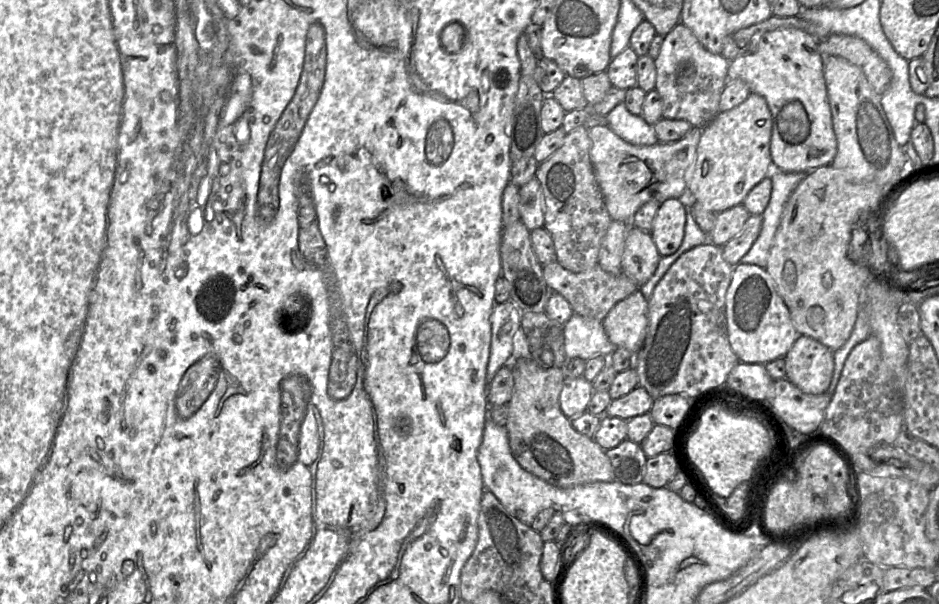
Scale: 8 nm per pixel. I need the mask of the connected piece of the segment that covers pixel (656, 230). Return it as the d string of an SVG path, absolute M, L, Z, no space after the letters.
M678 198L660 204L651 236L661 256L674 254L682 244L686 227L686 207Z

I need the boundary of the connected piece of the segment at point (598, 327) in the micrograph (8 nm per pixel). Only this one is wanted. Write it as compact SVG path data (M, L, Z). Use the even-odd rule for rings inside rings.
M573 313L563 325L565 355L584 361L597 356L610 355L617 348L607 337L602 321L587 319Z

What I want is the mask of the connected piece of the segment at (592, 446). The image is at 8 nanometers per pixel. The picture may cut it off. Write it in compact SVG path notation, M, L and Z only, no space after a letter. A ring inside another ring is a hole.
M530 356L514 359L509 365L514 386L512 396L507 403L508 419L505 428L511 452L519 465L527 472L558 488L615 481L614 470L606 451L593 438L576 431L571 419L565 416L560 408L559 398L564 384L562 367L542 368Z

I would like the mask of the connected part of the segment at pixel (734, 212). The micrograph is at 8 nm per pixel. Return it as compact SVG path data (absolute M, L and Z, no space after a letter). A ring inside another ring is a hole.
M743 204L716 214L715 225L708 235L708 240L716 246L723 247L742 231L749 216L750 213Z

